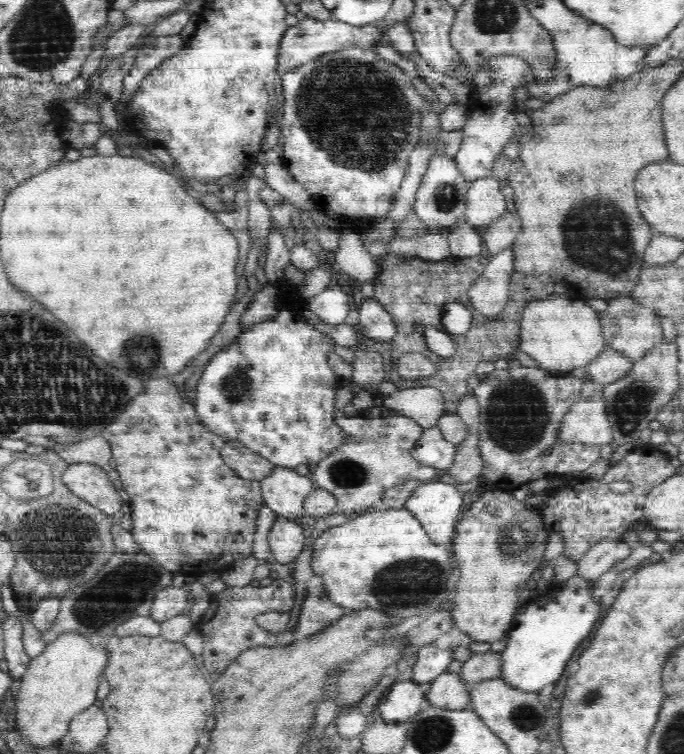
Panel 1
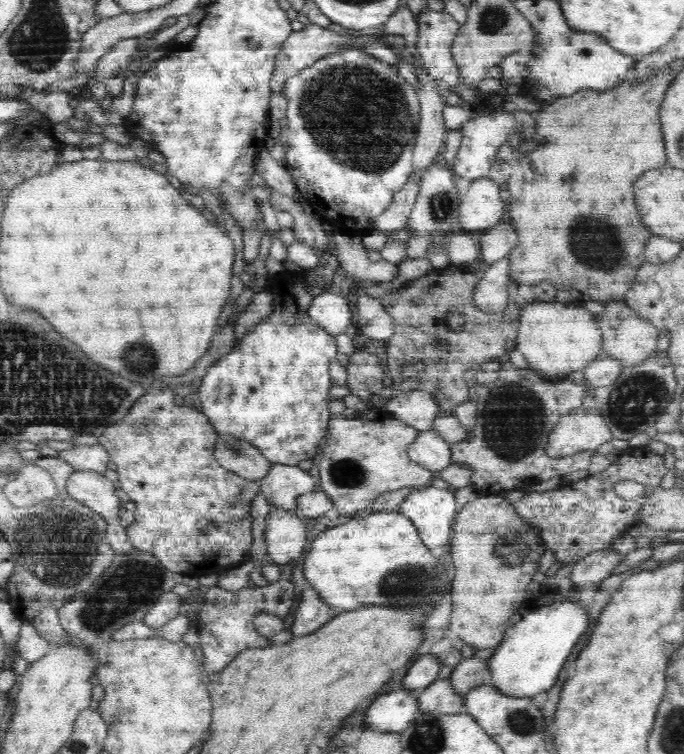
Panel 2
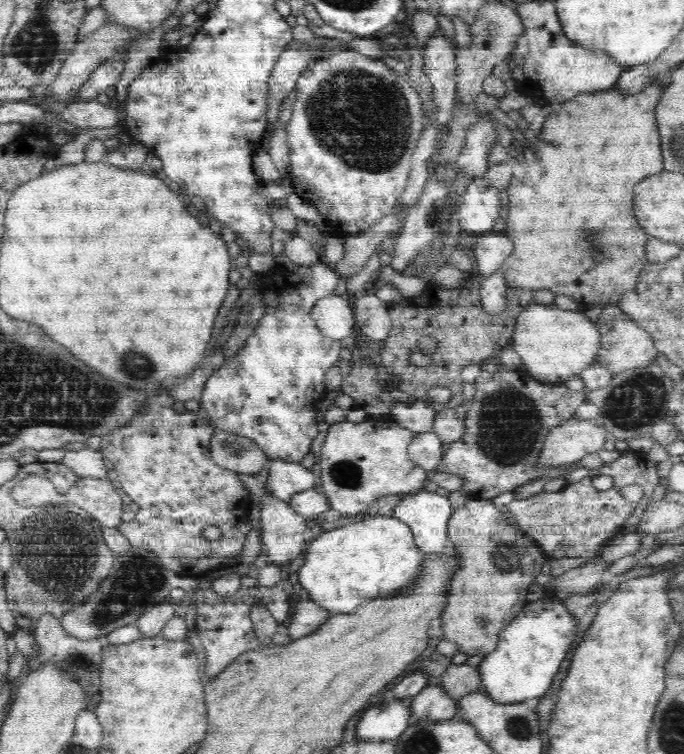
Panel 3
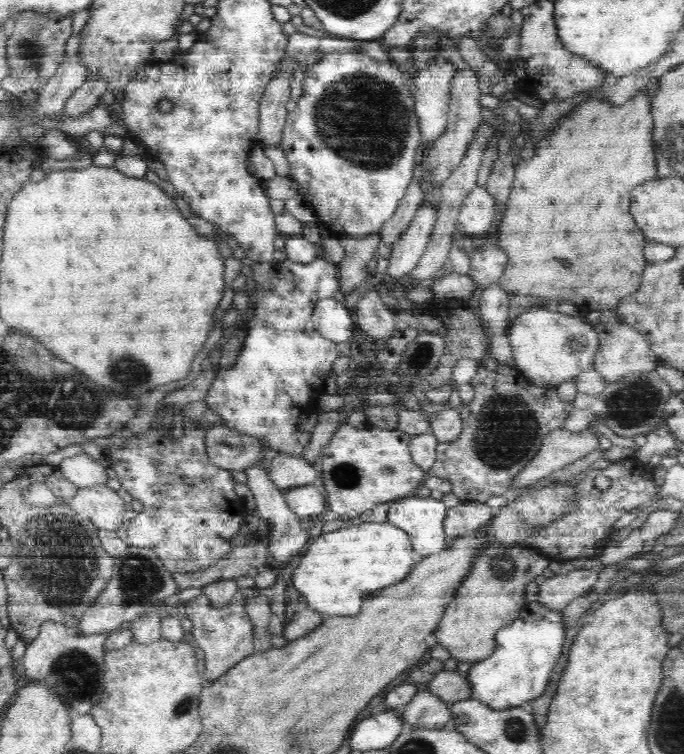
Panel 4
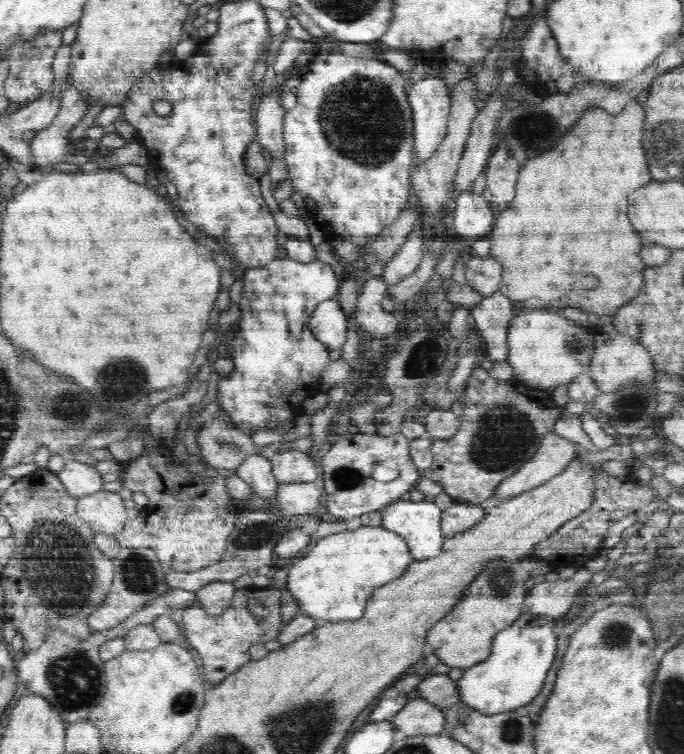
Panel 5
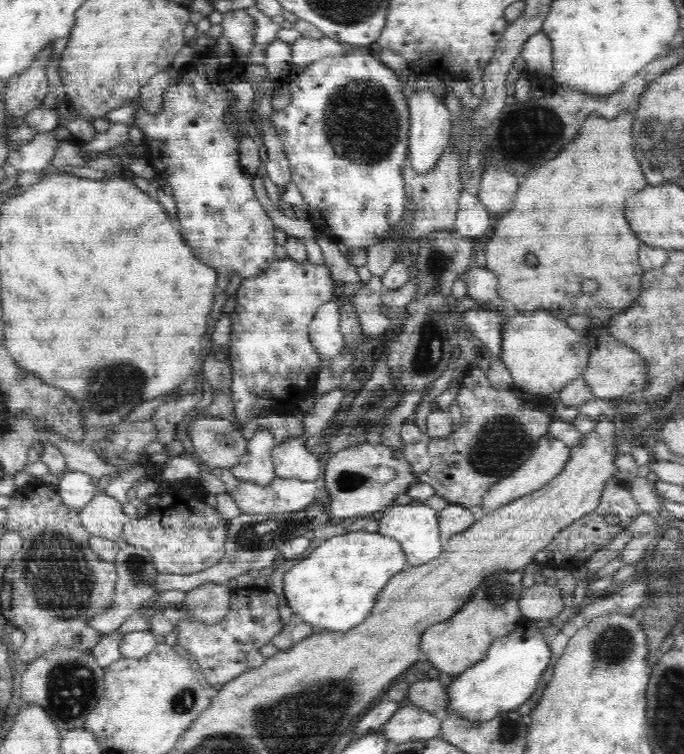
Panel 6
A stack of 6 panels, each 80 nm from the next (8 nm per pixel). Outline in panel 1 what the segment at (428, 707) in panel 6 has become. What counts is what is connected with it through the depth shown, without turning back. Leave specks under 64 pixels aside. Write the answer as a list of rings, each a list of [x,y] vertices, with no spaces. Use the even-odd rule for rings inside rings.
[[[486,652],[484,654],[473,654],[463,662],[460,676],[467,684],[473,686],[483,682],[485,679],[496,679],[500,676],[502,666],[501,653]]]

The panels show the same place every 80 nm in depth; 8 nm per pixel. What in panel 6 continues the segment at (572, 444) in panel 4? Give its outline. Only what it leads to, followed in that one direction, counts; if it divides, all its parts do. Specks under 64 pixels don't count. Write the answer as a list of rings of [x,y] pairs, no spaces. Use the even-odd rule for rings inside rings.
[[[550,434],[544,435],[540,438],[538,446],[536,446],[534,452],[530,455],[530,458],[520,468],[517,468],[512,474],[508,475],[508,478],[503,478],[488,489],[488,492],[483,496],[483,500],[480,503],[480,514],[475,515],[475,520],[479,521],[482,515],[488,514],[490,510],[496,510],[497,507],[504,506],[516,500],[516,498],[522,498],[526,494],[538,490],[541,486],[544,486],[547,482],[550,482],[567,464],[567,460],[571,457],[571,447],[566,446],[565,443],[552,436]]]

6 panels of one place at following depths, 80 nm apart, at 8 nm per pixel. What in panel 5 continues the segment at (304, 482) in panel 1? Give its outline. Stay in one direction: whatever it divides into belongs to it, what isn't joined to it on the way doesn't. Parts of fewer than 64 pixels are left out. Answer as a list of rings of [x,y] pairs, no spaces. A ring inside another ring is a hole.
[[[279,450],[270,458],[273,476],[282,484],[317,481],[318,468],[308,453],[300,450]]]

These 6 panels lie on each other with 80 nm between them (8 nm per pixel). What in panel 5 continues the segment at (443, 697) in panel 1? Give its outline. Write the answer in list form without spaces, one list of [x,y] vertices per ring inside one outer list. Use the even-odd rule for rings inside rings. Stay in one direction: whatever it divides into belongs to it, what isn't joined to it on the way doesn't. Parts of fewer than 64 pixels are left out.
[[[416,697],[408,701],[400,712],[390,718],[399,737],[418,734],[443,733],[446,717],[443,708],[435,703]]]

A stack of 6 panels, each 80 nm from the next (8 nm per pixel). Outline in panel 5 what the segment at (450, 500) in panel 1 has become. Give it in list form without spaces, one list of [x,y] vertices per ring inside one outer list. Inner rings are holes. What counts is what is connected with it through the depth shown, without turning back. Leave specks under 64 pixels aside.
[[[407,497],[398,499],[381,510],[381,515],[381,526],[402,535],[410,547],[412,558],[416,561],[422,561],[440,554],[445,541],[440,531],[440,516],[443,515],[443,511],[430,497],[419,502],[414,502]]]

